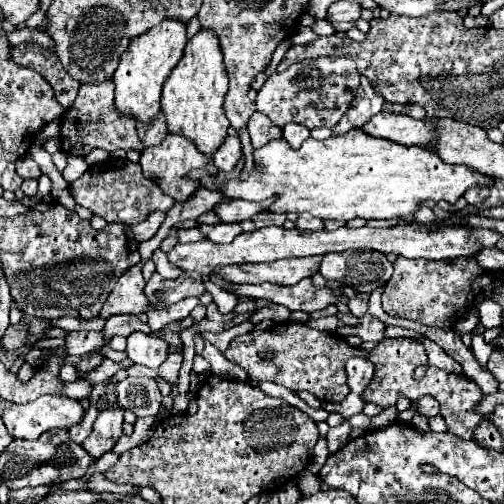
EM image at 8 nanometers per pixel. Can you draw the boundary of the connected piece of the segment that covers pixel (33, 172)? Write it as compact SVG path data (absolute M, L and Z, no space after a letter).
M23 157L19 163L17 163L17 173L23 177L23 179L31 179L31 177L39 177L41 175L41 169L39 169L39 165L33 161L33 159L29 159L29 157Z

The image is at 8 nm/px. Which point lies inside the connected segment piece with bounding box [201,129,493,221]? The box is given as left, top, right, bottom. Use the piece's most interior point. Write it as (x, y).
(353, 175)

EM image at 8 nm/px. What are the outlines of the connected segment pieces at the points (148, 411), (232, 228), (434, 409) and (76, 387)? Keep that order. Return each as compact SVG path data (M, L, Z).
M123 379L117 383L115 391L117 391L117 401L127 411L133 411L137 417L159 413L161 393L155 379L141 379L141 381Z
M219 223L219 225L199 225L201 233L211 241L211 243L217 243L217 245L225 245L229 241L233 241L239 233L241 233L241 227L237 223Z
M425 395L425 397L421 397L419 399L419 405L417 405L417 411L419 413L423 413L423 415L427 415L427 417L433 417L433 415L437 415L439 413L439 403L437 403L437 399L433 399L431 395Z
M77 379L77 381L65 381L65 385L61 387L61 391L73 399L85 399L87 395L91 395L93 383L87 379Z

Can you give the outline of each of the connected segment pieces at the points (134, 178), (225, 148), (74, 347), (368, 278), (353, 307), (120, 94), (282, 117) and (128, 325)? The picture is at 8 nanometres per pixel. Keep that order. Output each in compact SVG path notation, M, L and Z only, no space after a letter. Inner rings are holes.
M109 159L101 165L89 167L77 181L71 183L71 195L73 199L93 211L93 215L103 217L107 223L123 223L123 225L135 225L145 221L149 213L153 211L169 211L173 207L173 201L165 197L165 193L159 193L157 185L143 177L141 165L131 163L127 159Z
M229 135L225 139L225 145L221 145L221 149L217 149L217 153L213 155L213 163L219 171L235 171L237 163L243 159L243 147L241 141L235 135Z
M75 331L65 337L65 355L85 355L97 345L101 345L101 333L95 331Z
M373 249L345 251L325 255L319 273L327 281L351 285L357 293L373 293L377 287L383 287L389 281L393 265L383 253Z
M353 298L348 302L349 311L356 317L362 317L368 310L368 302L361 298Z
M163 21L161 25L155 25L147 33L135 37L129 43L129 49L121 55L119 67L113 75L115 83L115 107L119 115L131 117L139 123L151 125L159 115L159 99L161 99L161 87L173 67L179 63L183 49L185 49L185 23L179 21Z
M345 57L307 59L287 67L283 73L271 75L265 81L265 85L257 91L255 105L257 111L267 115L271 123L277 127L295 121L305 125L307 129L317 129L317 127L333 129L349 109L351 101L355 99L357 87L359 87L359 73L351 59ZM331 99L333 99L333 107L331 107Z
M113 315L105 321L105 327L103 327L103 347L109 345L111 337L115 335L123 335L127 337L129 333L137 331L137 329L143 329L143 333L151 333L151 329L147 327L147 323L141 323L137 315Z

